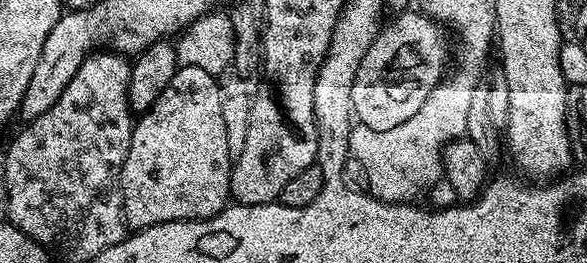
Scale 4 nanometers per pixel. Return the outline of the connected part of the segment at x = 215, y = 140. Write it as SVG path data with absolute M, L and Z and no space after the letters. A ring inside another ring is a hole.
M182 66L164 86L160 98L147 110L137 117L134 125L134 133L128 146L128 158L124 158L124 166L118 175L118 185L122 195L122 217L126 219L127 229L137 230L156 226L164 222L176 222L177 220L211 220L216 214L220 214L228 207L228 201L231 199L230 194L230 169L232 167L232 157L228 150L228 134L224 134L224 110L222 109L222 98L224 89L218 85L219 77L208 70L200 70L200 66Z

